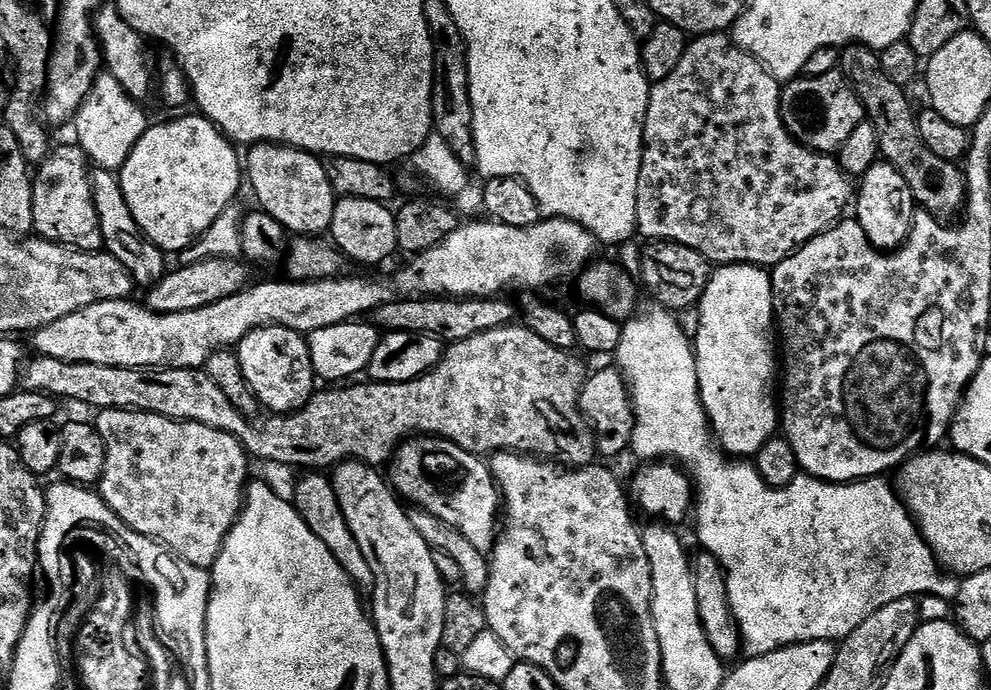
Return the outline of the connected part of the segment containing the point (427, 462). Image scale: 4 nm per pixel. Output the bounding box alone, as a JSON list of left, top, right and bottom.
[390,435,502,554]

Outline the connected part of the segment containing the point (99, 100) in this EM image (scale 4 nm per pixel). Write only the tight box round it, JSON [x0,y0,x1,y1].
[74,70,150,173]

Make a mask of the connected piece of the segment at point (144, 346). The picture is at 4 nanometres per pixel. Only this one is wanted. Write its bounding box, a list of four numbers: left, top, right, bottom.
[31,218,598,368]

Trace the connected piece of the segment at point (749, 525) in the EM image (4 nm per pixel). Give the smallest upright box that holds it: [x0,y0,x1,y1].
[614,306,961,657]

